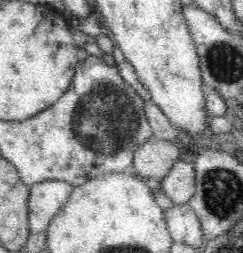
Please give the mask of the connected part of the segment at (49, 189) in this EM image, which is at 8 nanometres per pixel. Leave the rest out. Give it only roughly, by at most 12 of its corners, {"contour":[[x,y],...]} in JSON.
{"contour":[[46,181],[30,187],[29,226],[45,232],[73,186]]}

